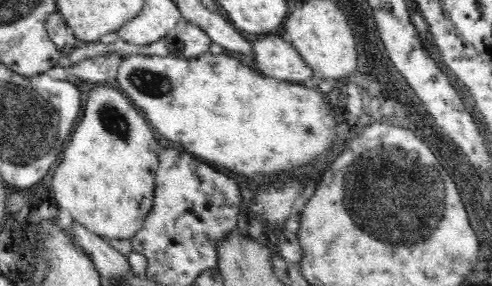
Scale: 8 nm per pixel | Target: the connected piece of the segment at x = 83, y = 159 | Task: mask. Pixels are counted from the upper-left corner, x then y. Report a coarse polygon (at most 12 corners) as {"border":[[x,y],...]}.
{"border":[[96,82],[52,189],[74,221],[129,238],[152,207],[160,143]]}

